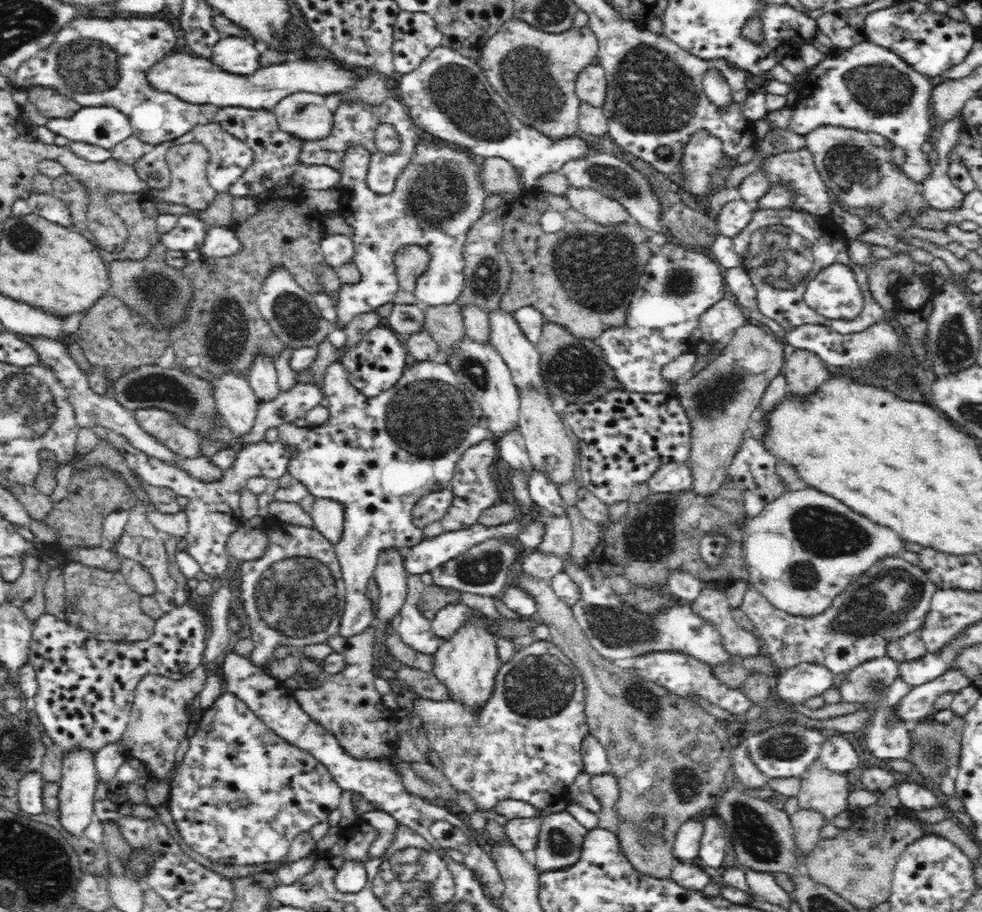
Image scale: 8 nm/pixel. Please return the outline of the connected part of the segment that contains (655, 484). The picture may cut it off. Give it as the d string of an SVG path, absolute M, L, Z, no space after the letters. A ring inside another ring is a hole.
M664 464L649 480L649 490L656 494L688 492L692 488L692 475L685 464Z

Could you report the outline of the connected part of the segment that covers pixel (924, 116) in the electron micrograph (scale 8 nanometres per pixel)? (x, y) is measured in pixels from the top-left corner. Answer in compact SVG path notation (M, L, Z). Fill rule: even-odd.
M868 38L848 46L837 47L826 54L816 66L808 69L807 80L799 90L799 96L792 106L786 105L778 110L769 111L764 118L774 130L790 130L796 134L807 135L821 126L844 128L858 132L881 134L894 146L905 150L905 162L902 165L904 173L908 173L914 182L922 181L930 172L931 164L926 163L927 155L922 152L922 144L930 135L930 120L932 110L932 96L934 86L930 76L918 72L910 66L901 56L888 47L878 46Z

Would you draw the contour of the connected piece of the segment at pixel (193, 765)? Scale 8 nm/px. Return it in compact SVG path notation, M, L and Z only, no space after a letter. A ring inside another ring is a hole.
M231 693L221 695L209 709L202 710L201 715L202 718L196 725L196 732L190 739L191 745L171 780L167 806L172 814L174 826L176 826L178 834L182 836L182 840L194 852L209 858L212 862L233 864L234 866L254 866L255 864L264 864L266 862L278 862L278 860L282 860L288 854L290 845L297 834L309 832L314 824L327 822L328 815L338 810L343 790L338 787L328 769L324 768L324 765L321 765L316 759L313 759L310 753L305 753L278 737L270 728L266 727L266 724L262 723L262 720L238 696Z

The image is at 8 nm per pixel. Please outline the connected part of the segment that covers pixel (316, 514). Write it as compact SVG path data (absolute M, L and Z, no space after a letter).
M317 498L309 513L315 528L336 544L343 529L344 511L342 511L342 505L332 500Z

